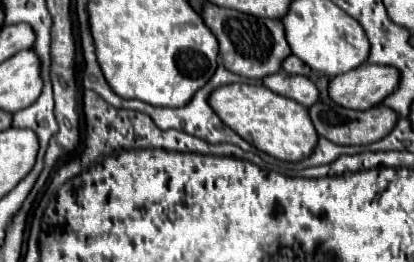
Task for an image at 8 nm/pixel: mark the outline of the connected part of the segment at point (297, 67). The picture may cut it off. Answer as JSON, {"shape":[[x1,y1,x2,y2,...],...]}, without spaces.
{"shape":[[287,56,285,62,281,64,281,68,287,72,287,74,301,74,301,76,307,76,311,72,309,66,305,66,305,62,301,62,297,56]]}

